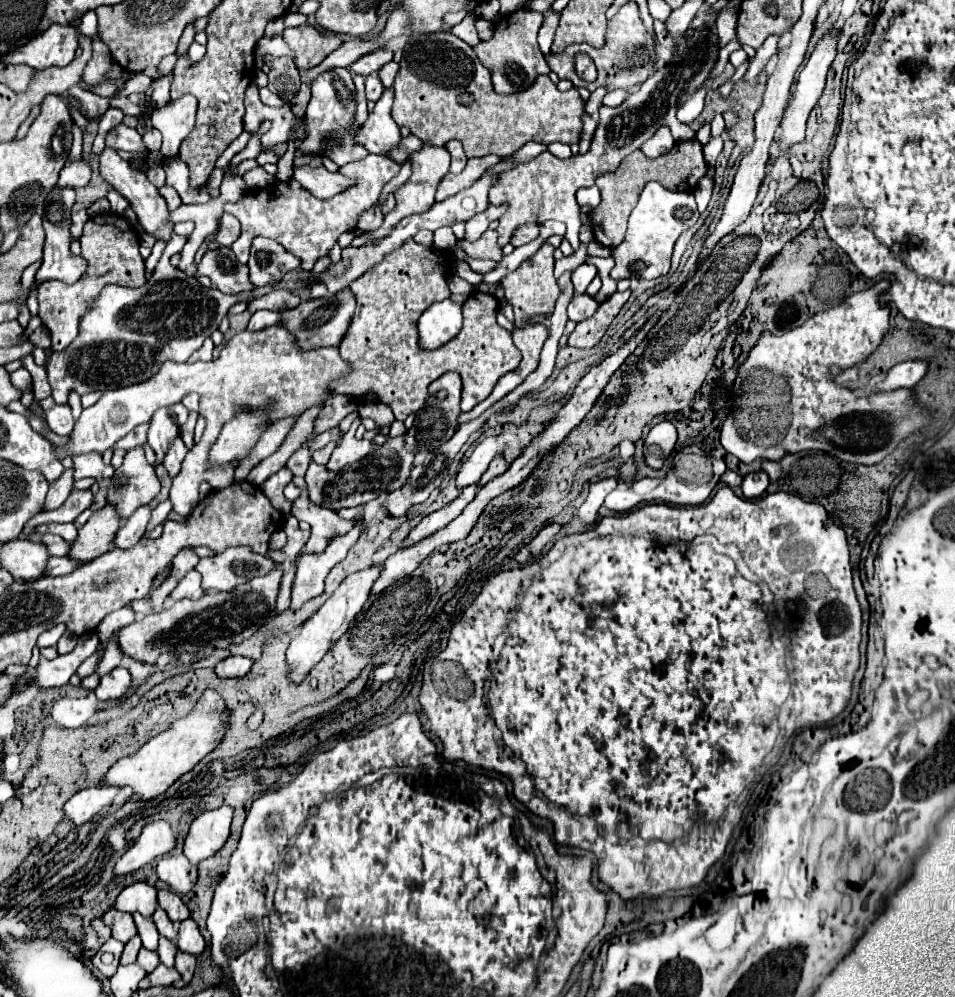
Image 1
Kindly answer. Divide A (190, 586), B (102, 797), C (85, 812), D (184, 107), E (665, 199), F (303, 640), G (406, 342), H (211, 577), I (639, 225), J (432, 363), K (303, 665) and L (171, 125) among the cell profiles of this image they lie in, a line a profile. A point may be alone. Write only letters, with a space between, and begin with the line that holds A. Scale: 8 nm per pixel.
A
B C
D L
E I
F K
G J
H

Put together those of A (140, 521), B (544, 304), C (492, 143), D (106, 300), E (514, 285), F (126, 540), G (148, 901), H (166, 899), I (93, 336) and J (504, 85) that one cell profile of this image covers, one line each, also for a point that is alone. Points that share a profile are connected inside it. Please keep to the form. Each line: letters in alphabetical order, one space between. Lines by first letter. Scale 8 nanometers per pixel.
A F
B E
C
D I
G
H
J

